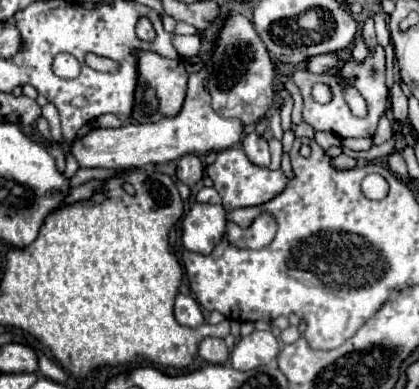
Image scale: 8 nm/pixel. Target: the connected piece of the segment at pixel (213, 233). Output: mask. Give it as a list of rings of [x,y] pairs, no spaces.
[[[193,204],[183,216],[183,246],[191,252],[211,254],[225,236],[225,210],[221,204]]]

